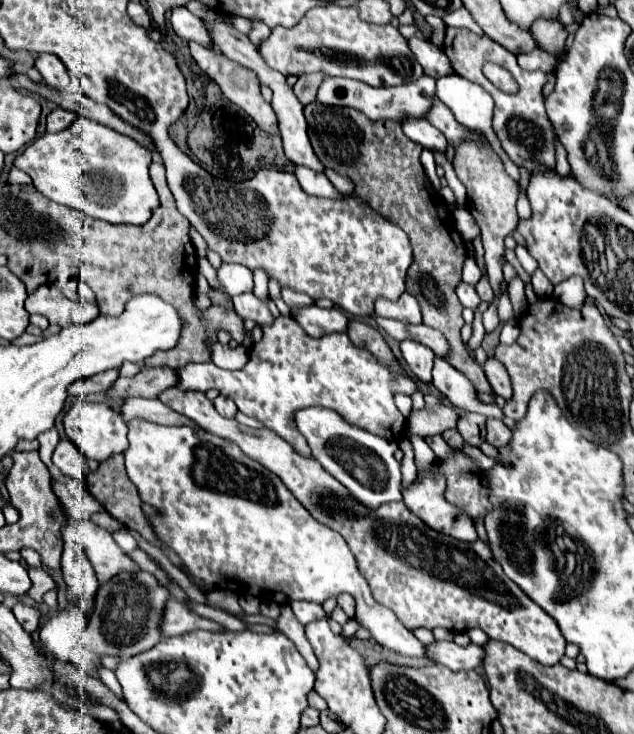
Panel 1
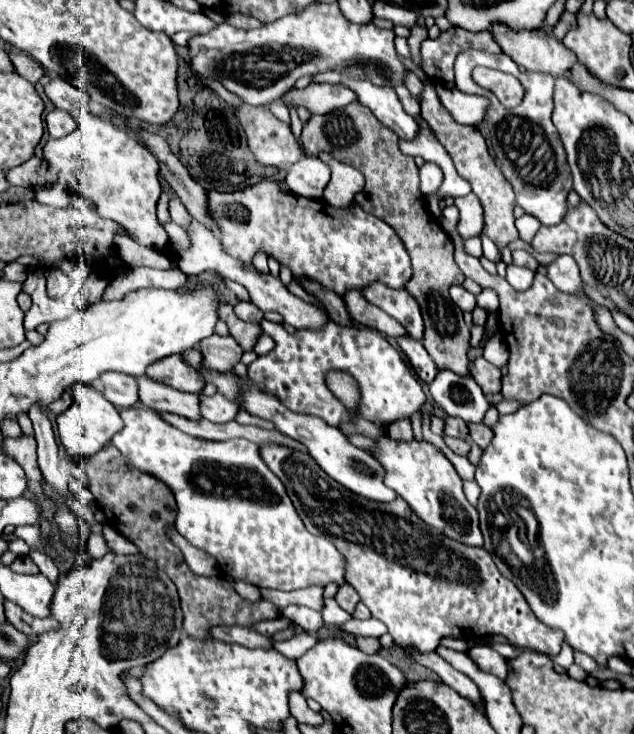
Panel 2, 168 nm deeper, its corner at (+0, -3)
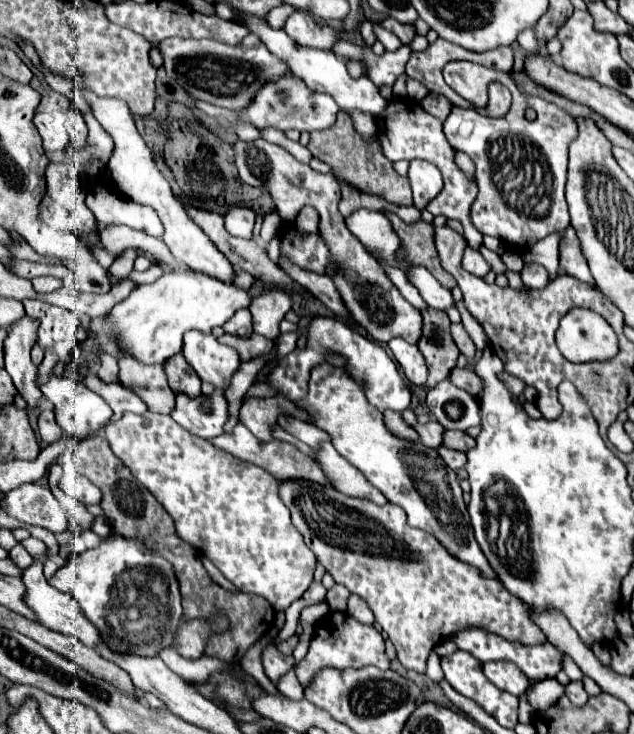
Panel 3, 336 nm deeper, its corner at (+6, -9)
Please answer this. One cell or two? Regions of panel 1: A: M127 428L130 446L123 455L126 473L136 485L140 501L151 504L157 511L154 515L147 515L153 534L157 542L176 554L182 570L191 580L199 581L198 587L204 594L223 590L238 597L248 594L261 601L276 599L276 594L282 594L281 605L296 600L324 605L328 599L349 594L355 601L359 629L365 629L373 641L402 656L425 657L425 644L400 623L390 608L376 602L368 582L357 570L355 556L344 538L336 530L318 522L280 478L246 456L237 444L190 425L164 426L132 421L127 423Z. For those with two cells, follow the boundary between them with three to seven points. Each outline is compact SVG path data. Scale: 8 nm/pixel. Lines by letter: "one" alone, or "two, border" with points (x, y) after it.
A: one

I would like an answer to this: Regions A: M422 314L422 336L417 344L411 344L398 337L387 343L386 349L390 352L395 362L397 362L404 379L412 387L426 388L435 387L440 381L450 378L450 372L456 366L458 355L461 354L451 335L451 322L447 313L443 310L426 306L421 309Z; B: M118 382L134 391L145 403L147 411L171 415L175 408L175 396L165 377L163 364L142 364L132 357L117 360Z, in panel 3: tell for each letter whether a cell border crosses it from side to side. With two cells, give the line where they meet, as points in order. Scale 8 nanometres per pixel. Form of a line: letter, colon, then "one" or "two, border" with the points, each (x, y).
A: two, border (417, 344), (416, 346), (423, 357), (427, 369), (426, 387)
B: one

